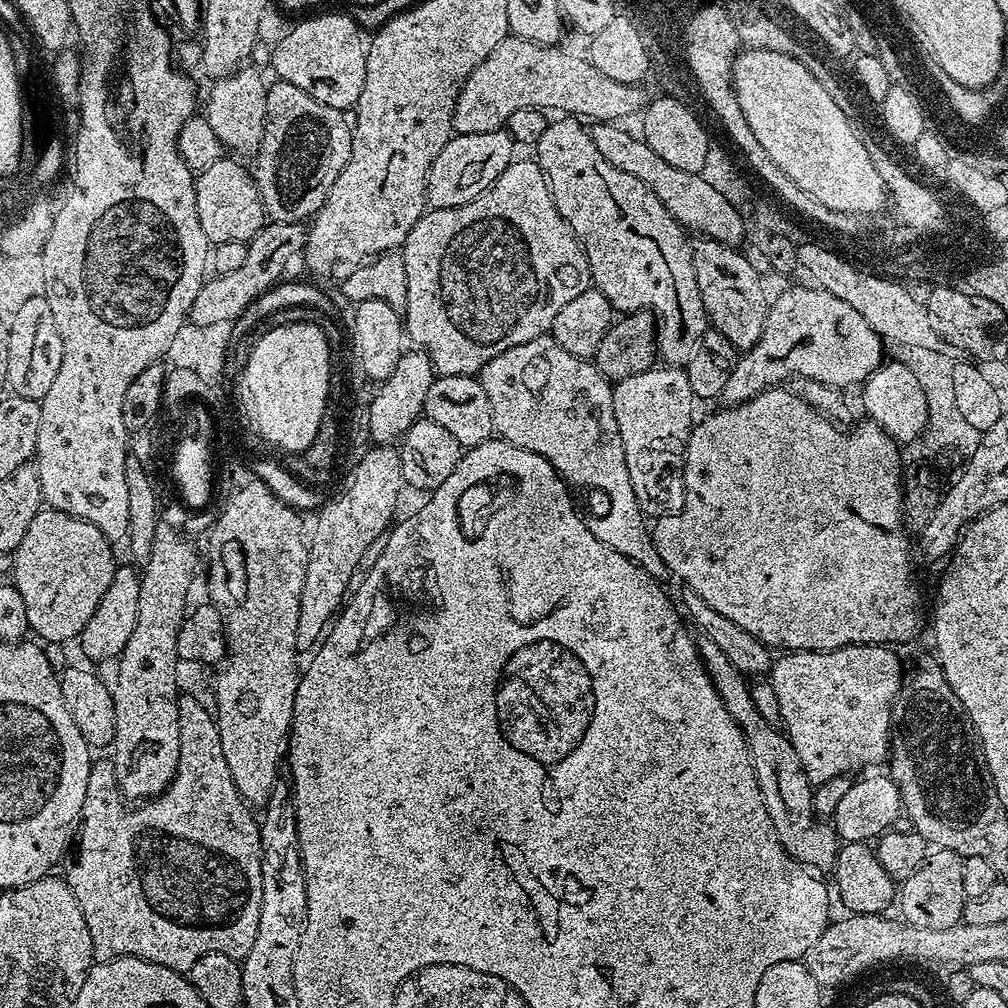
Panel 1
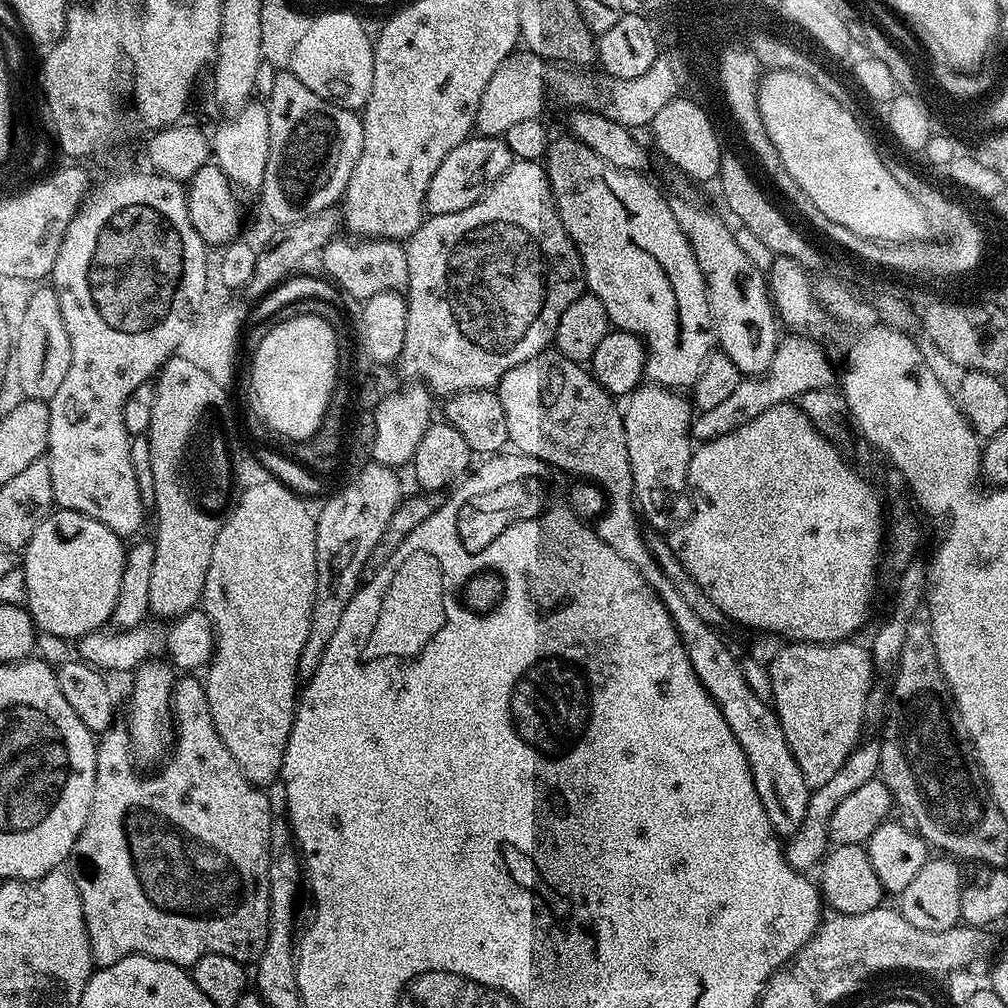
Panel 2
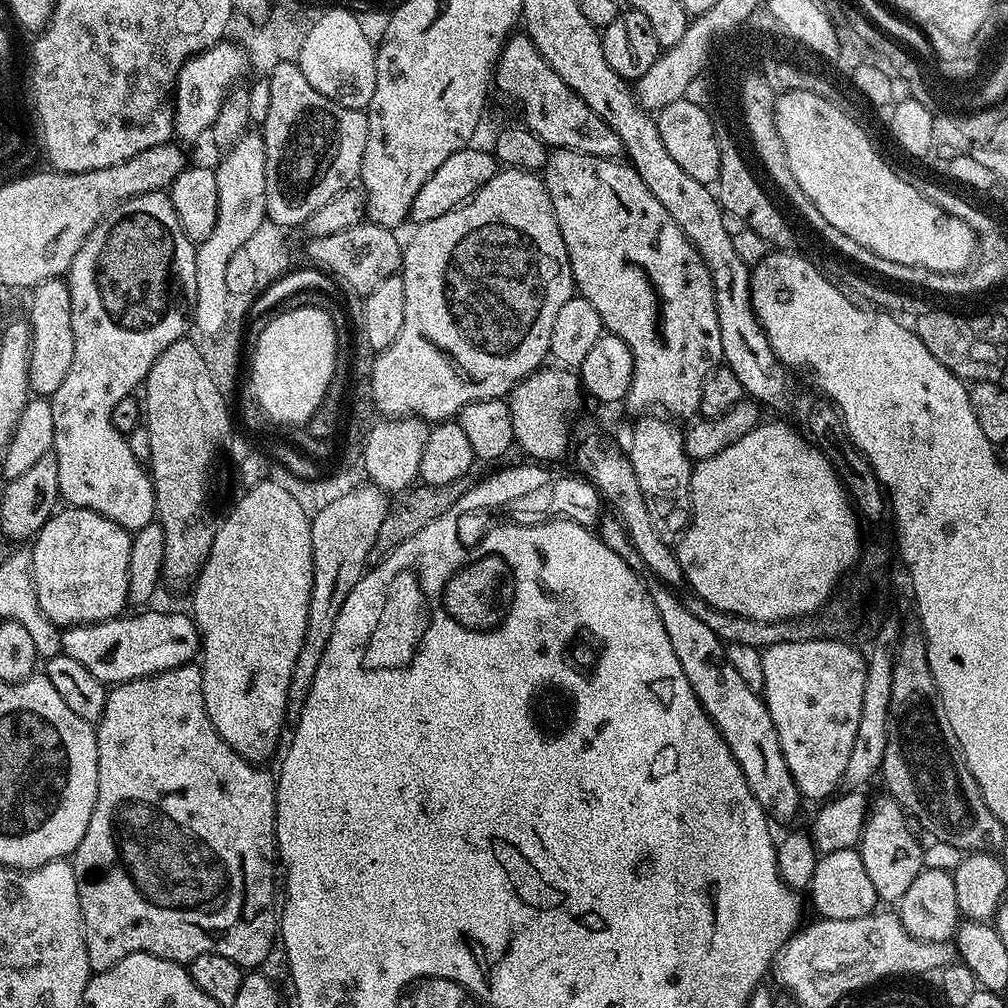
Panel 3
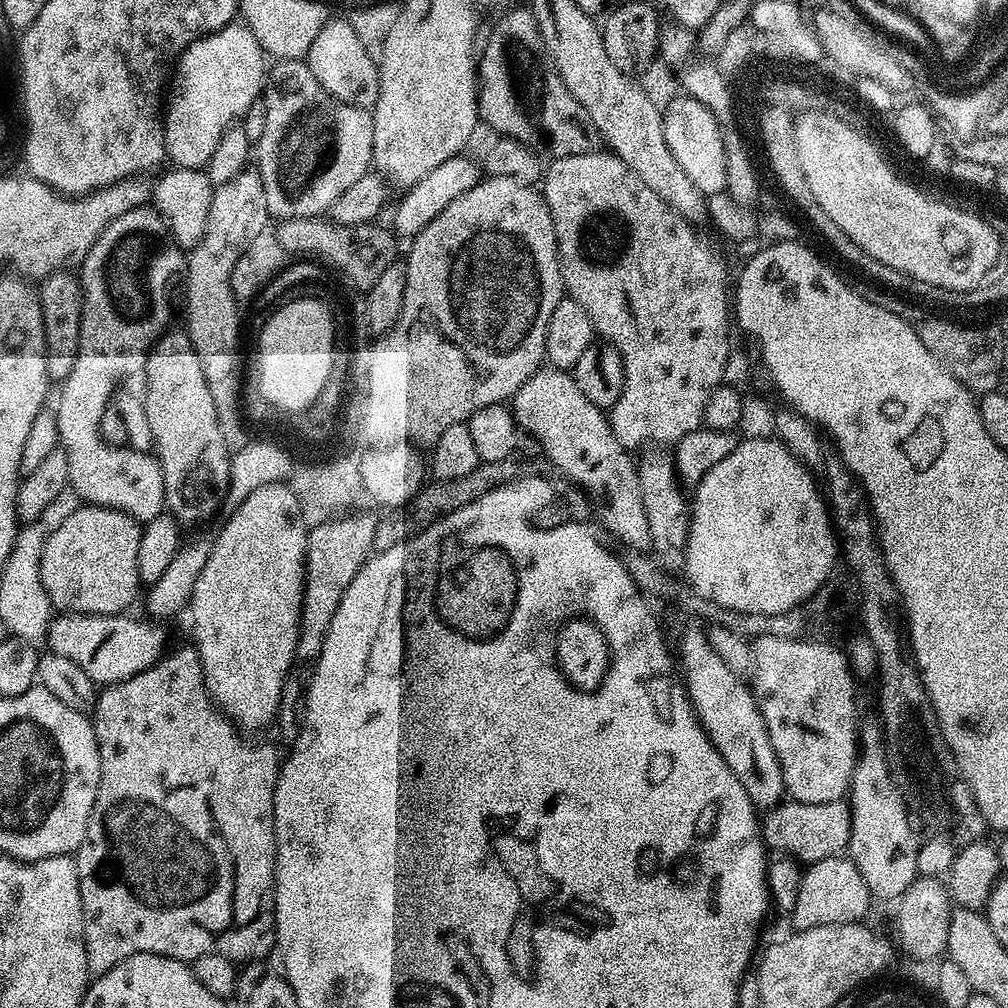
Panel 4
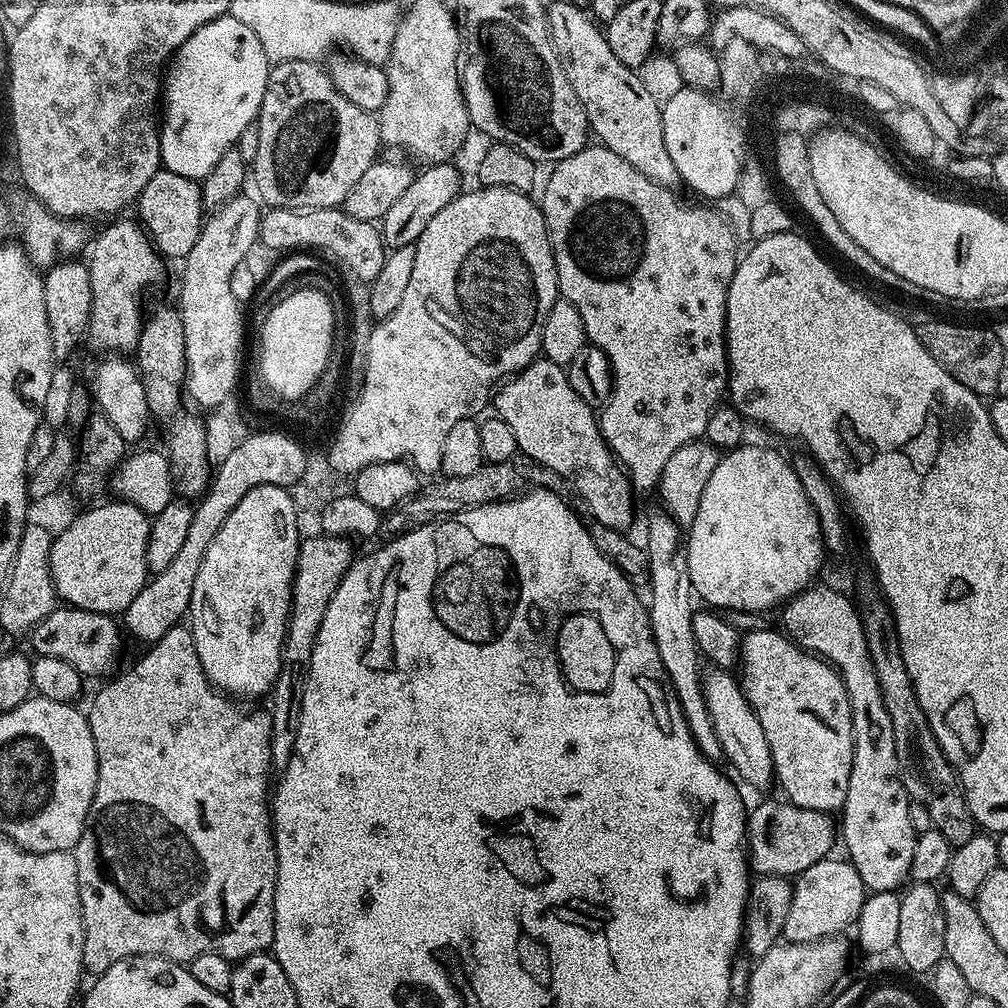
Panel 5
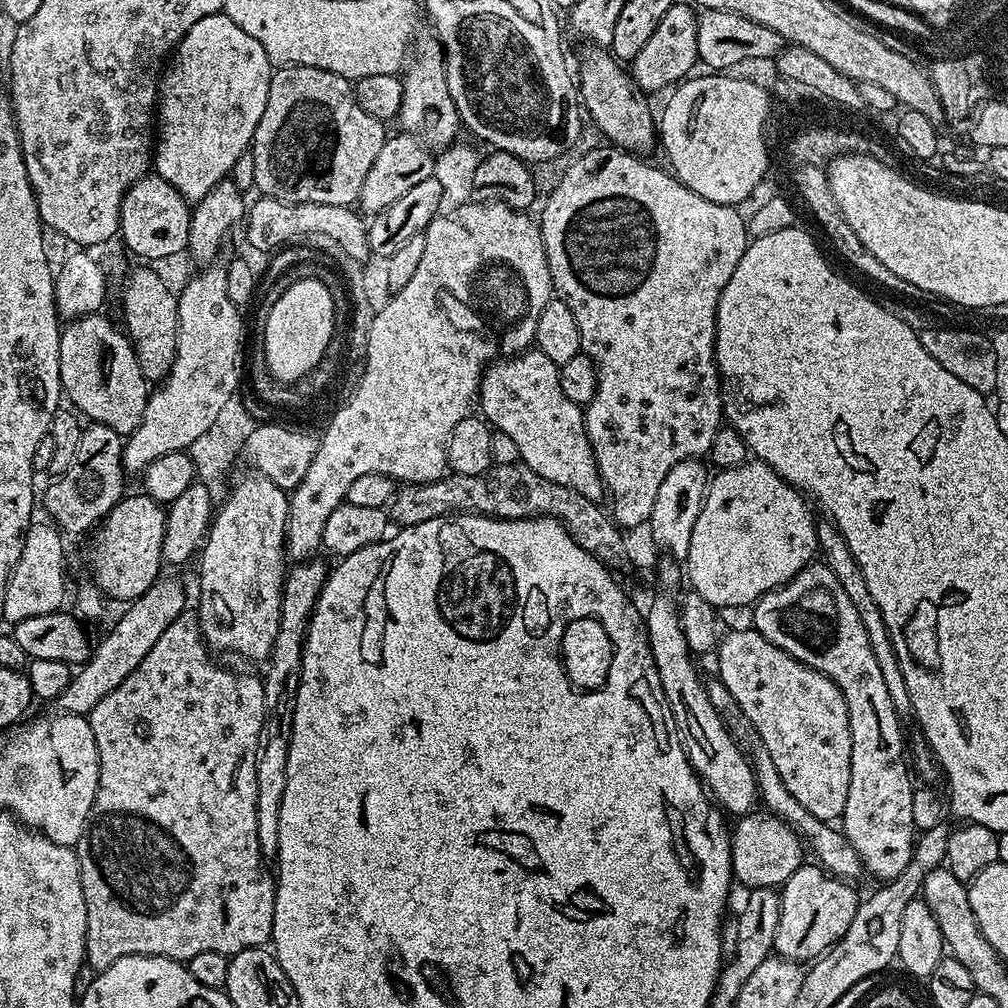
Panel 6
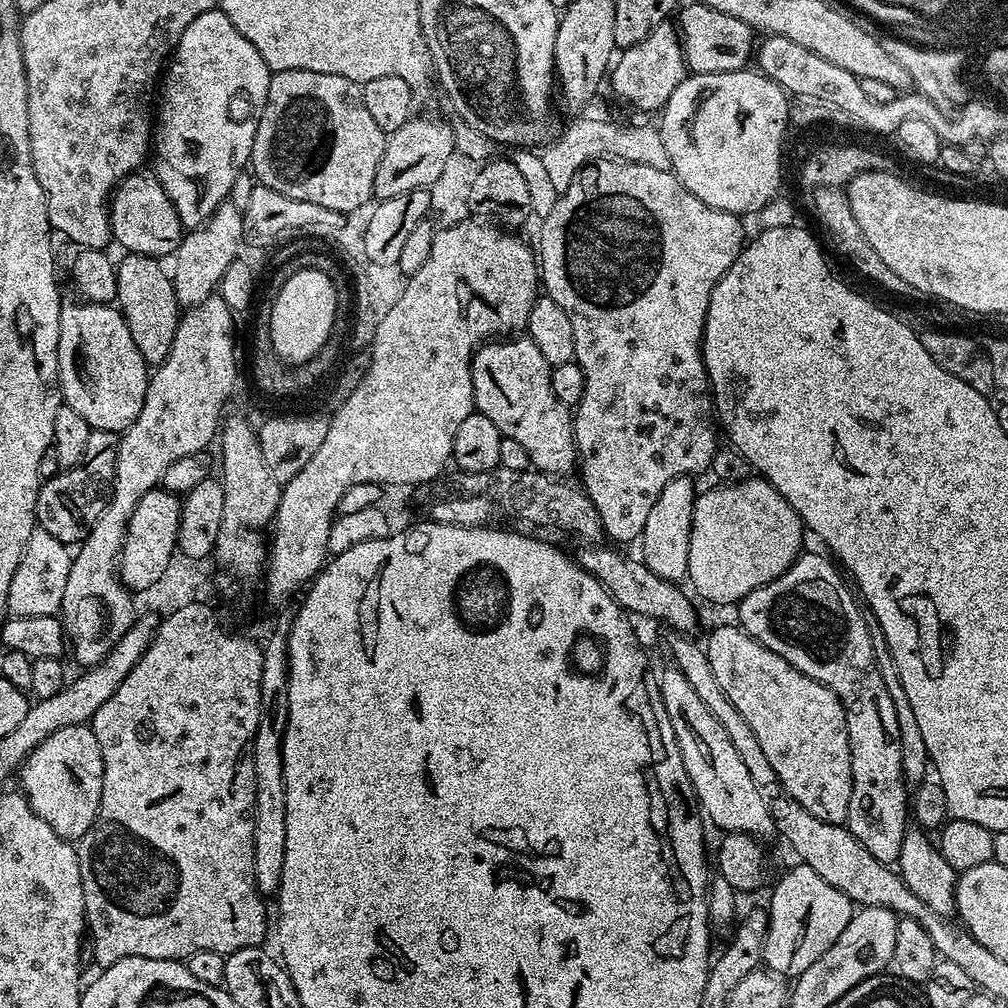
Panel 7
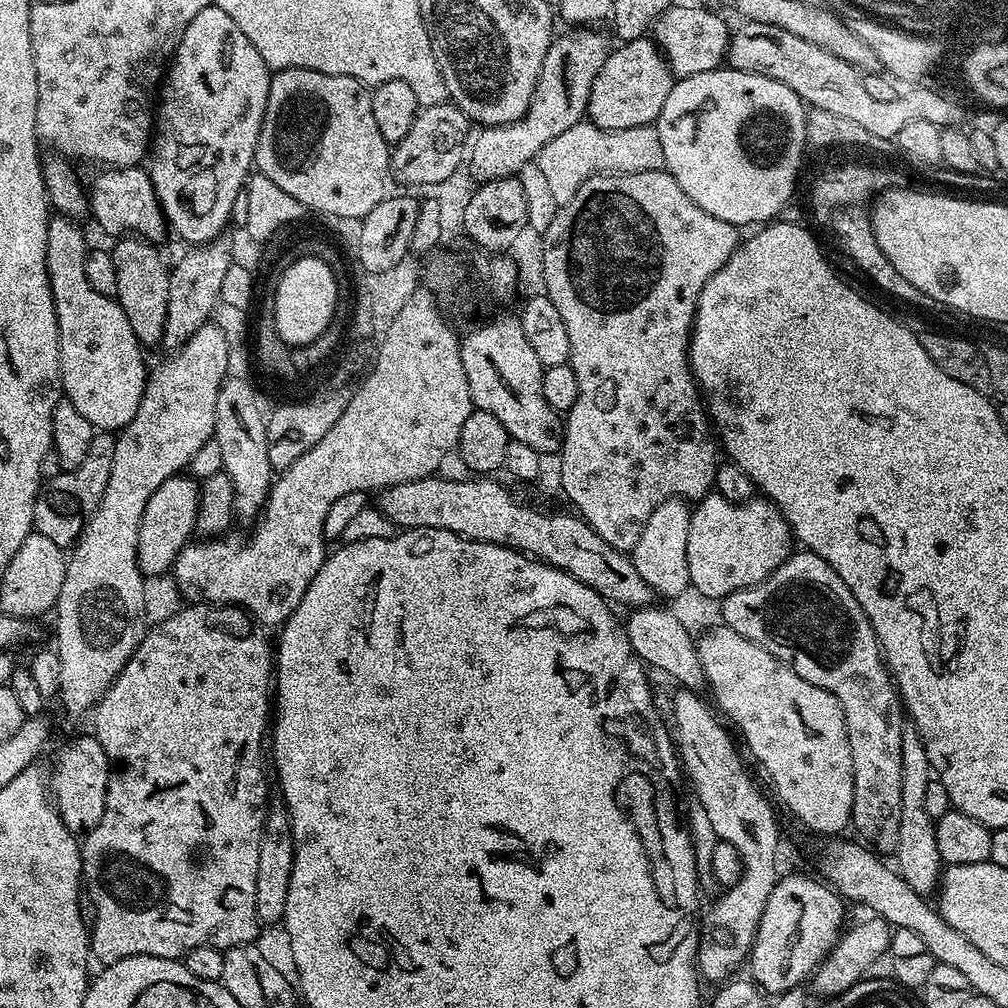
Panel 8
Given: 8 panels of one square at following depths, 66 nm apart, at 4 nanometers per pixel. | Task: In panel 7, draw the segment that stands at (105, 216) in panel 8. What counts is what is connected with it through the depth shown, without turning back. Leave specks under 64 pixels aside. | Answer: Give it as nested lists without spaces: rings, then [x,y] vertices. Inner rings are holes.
[[[155,171],[132,172],[116,185],[108,206],[112,240],[124,247],[125,253],[137,252],[143,256],[171,257],[184,241],[185,227],[174,210],[174,202],[166,194]]]

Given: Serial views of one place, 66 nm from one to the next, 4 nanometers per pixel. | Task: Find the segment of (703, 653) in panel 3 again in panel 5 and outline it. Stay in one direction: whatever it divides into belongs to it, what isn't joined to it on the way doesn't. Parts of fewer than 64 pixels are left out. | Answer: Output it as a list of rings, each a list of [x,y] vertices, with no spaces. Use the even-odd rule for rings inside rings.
[[[712,668],[705,671],[702,676],[706,710],[710,710],[710,722],[714,722],[714,734],[718,734],[720,751],[723,757],[732,763],[732,768],[752,788],[768,788],[774,784],[776,771],[772,765],[770,746],[766,742],[766,734],[762,734],[762,722],[758,722],[758,714],[750,706],[750,702],[744,697],[744,691],[740,688],[739,679],[731,671],[722,668]]]

